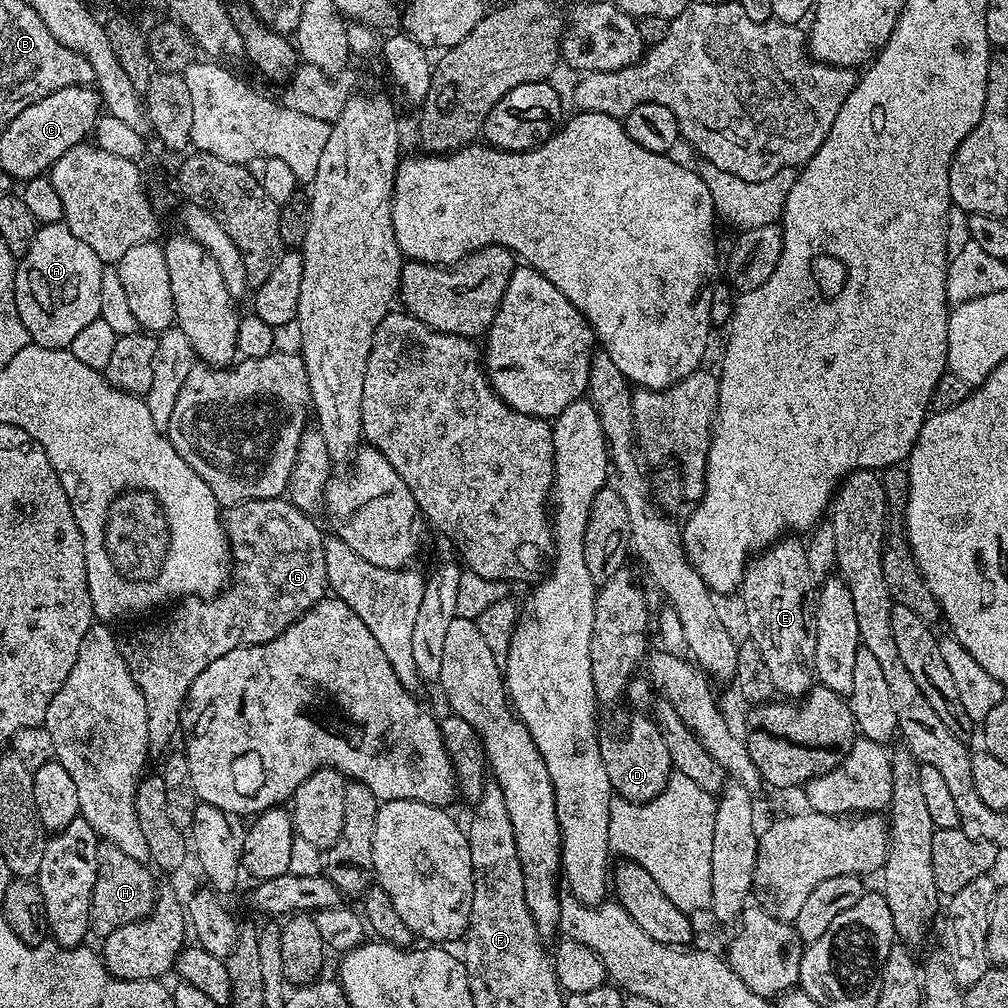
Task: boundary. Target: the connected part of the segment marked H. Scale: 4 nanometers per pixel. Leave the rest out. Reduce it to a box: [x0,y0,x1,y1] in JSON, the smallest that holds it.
[90,846,158,937]

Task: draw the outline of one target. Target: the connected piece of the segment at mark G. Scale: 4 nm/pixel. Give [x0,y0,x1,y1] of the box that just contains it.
[119,498,329,749]

